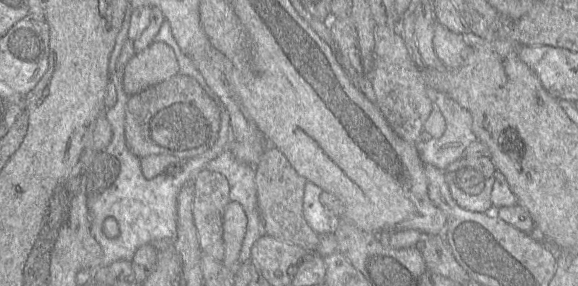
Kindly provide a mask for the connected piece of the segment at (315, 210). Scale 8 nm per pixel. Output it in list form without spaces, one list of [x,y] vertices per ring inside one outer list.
[[[306,181],[303,195],[303,216],[318,236],[332,232],[336,219],[320,201],[322,191],[316,184]]]

